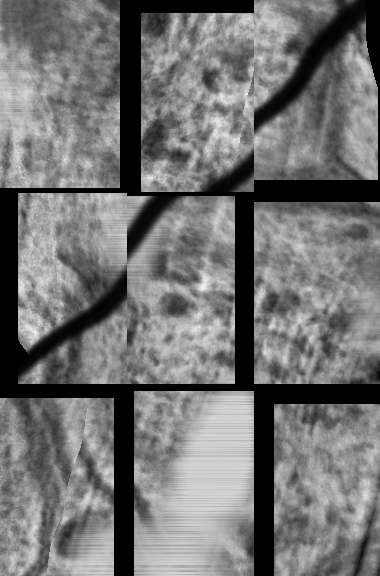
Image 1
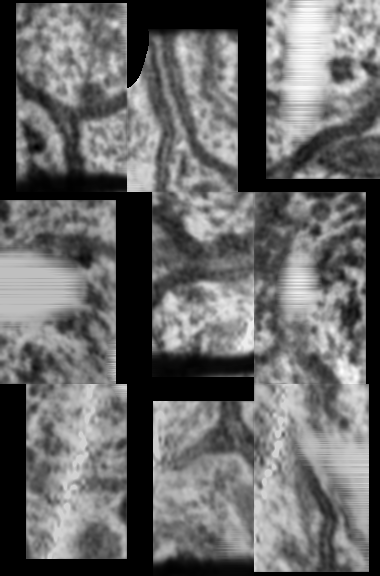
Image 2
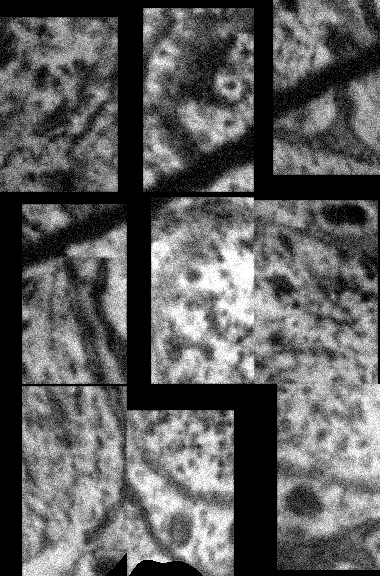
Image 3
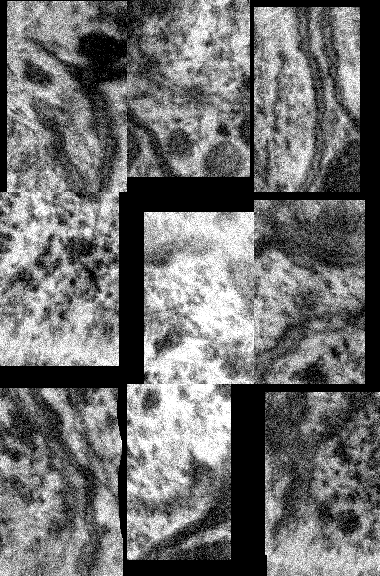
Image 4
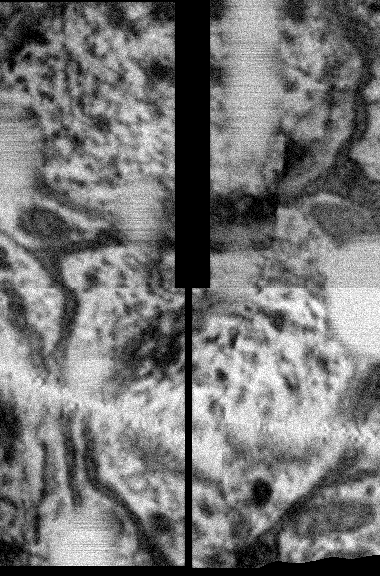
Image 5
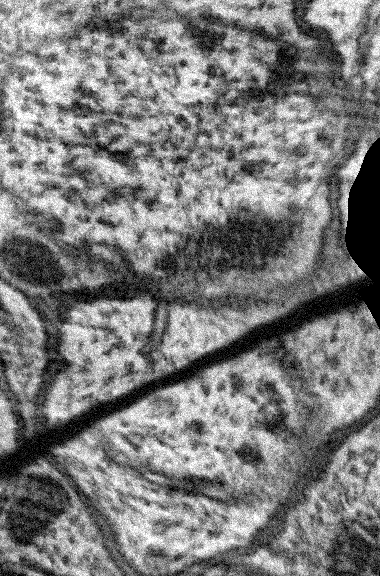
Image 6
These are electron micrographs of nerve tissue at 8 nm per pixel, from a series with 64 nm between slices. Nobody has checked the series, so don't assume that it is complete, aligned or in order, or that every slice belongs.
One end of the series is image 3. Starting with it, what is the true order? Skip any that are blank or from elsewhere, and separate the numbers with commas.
3, 1, 2, 4, 5, 6

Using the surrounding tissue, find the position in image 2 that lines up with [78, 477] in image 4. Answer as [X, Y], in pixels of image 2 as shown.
[320, 507]

